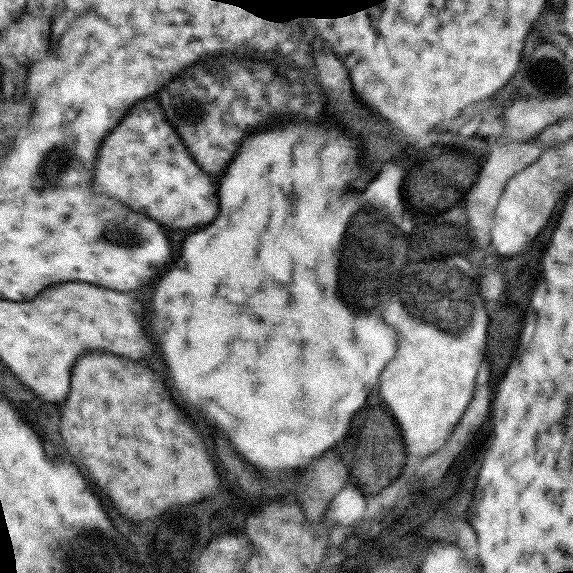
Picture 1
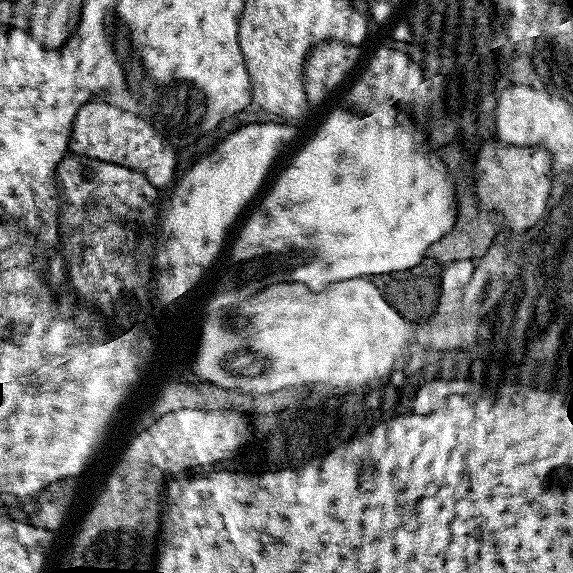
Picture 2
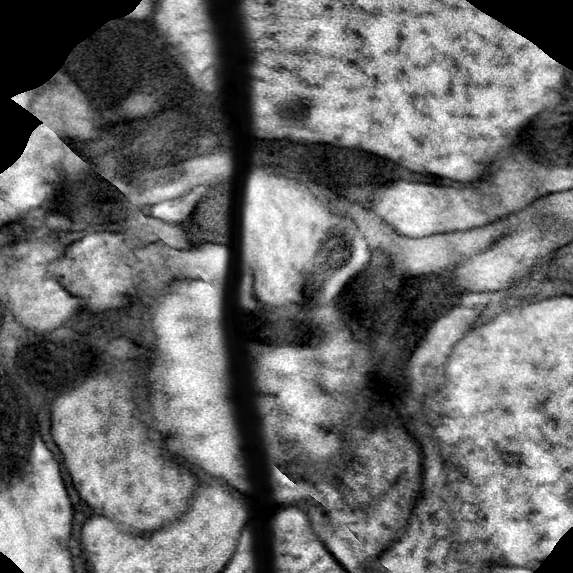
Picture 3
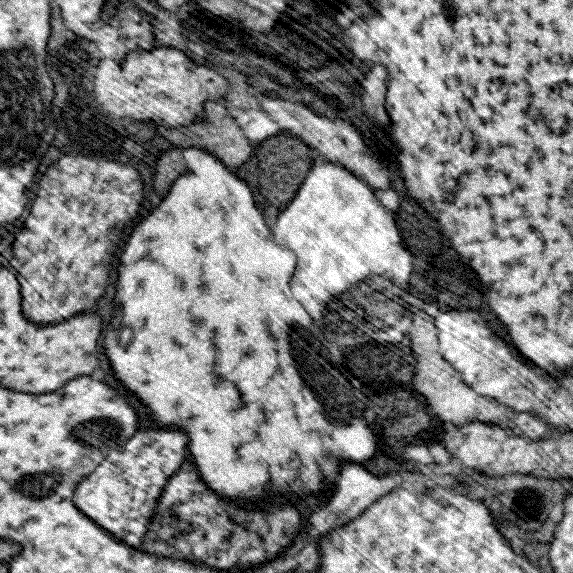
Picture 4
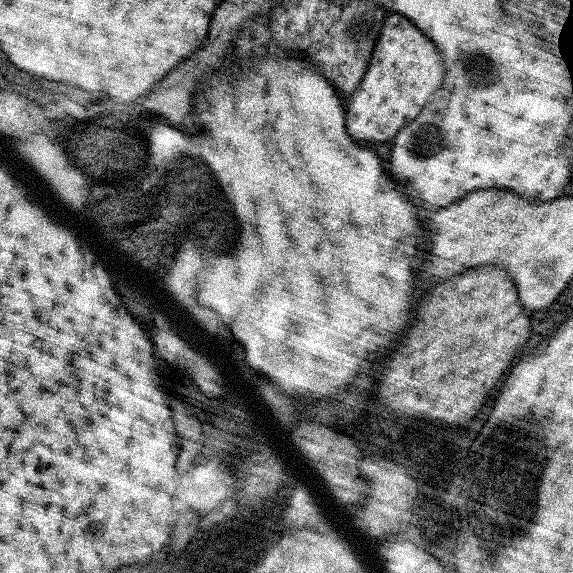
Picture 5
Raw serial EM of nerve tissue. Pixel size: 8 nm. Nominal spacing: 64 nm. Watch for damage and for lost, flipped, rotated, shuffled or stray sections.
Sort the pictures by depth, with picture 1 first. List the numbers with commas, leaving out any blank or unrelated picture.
1, 5, 4, 3, 2

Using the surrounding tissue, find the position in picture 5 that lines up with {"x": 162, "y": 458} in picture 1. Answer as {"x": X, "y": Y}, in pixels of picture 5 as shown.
{"x": 427, "y": 375}

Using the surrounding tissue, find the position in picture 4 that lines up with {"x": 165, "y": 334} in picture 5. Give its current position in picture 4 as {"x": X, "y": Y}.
{"x": 388, "y": 191}

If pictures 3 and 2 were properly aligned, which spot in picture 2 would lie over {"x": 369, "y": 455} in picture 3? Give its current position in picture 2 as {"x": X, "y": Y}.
{"x": 112, "y": 264}

